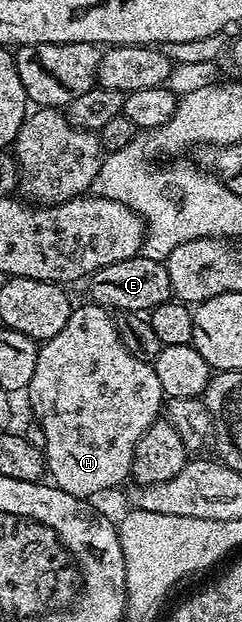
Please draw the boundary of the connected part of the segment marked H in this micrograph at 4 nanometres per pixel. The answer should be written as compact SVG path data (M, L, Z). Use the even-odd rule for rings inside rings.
M84 301L81 307L80 304L73 306L70 321L66 321L66 325L62 325L62 329L58 333L54 333L54 337L43 340L39 344L39 348L38 365L34 365L34 377L30 377L26 398L28 398L29 405L32 406L33 413L31 414L39 420L42 429L46 433L46 445L43 449L43 455L47 474L50 477L52 474L51 482L55 486L61 487L66 493L85 501L91 500L93 498L91 495L96 495L99 491L108 491L111 487L118 486L119 483L129 482L132 474L132 462L134 461L134 449L138 445L142 433L146 433L149 425L157 422L159 415L156 414L159 411L161 414L162 404L166 399L162 385L158 385L158 373L154 373L152 364L134 357L134 353L130 353L125 349L116 328L116 320L110 314L109 308L100 307L97 303L91 301Z

